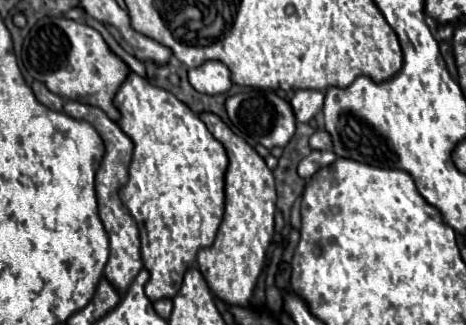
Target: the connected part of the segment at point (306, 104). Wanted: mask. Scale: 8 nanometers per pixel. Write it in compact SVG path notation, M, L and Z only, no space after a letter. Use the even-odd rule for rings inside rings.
M296 91L296 95L290 101L296 121L308 123L324 105L324 93L322 91Z

